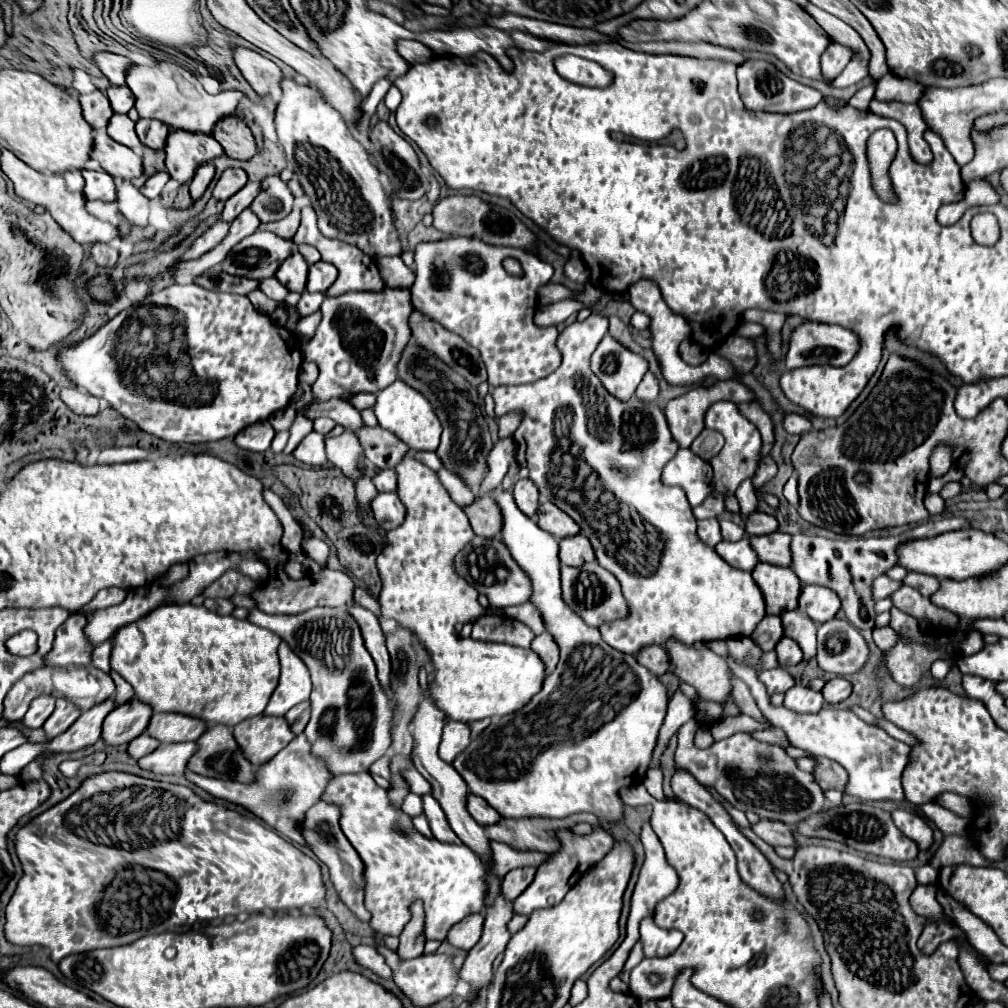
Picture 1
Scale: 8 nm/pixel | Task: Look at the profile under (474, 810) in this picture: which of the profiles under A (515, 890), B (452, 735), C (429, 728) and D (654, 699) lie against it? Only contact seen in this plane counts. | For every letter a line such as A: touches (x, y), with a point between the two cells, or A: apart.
A: apart
B: apart
C: touches (471, 815)
D: touches (487, 803)

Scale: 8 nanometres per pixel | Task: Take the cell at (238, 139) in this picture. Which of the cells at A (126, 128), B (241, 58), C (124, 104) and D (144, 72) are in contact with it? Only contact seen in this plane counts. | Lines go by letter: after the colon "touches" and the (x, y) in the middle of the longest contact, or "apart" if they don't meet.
A: apart
B: apart
C: apart
D: touches (221, 119)

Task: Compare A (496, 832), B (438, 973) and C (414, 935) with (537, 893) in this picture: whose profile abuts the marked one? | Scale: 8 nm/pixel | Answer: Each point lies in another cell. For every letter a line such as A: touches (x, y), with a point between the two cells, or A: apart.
A: touches (558, 838)
B: apart
C: apart

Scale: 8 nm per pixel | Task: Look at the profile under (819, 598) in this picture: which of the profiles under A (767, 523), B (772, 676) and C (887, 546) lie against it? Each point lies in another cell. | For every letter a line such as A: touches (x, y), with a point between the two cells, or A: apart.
A: apart
B: apart
C: touches (827, 587)

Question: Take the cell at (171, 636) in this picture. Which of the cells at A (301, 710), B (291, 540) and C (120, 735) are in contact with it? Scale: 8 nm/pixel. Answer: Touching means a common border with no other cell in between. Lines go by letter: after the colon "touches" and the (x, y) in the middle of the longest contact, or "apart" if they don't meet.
A: touches (296, 705)
B: apart
C: touches (145, 703)

